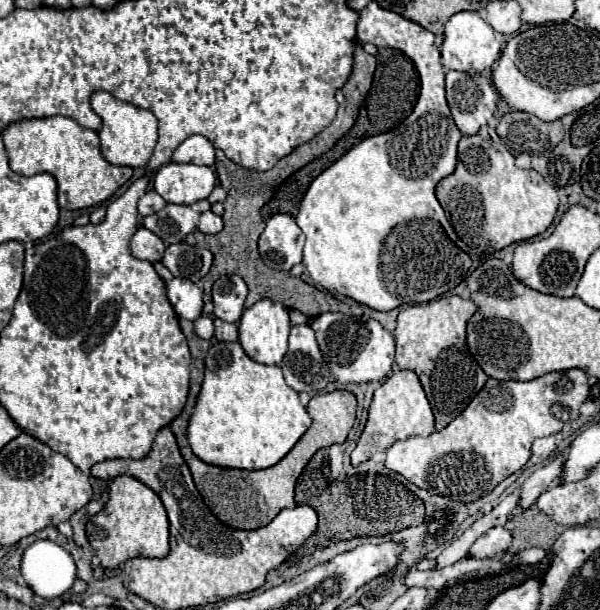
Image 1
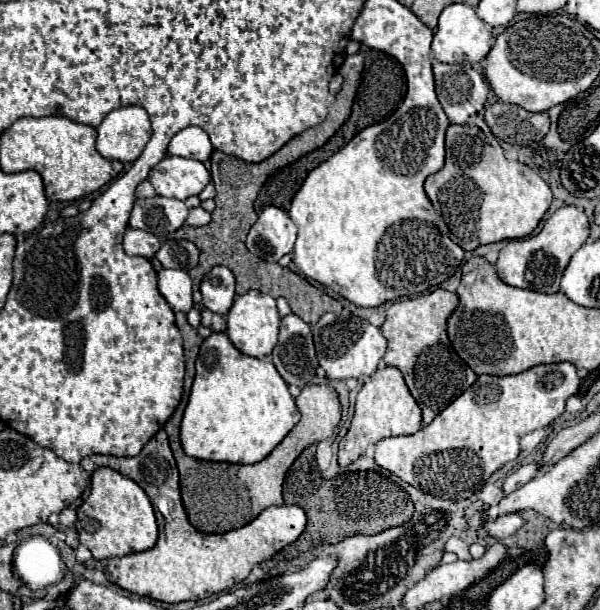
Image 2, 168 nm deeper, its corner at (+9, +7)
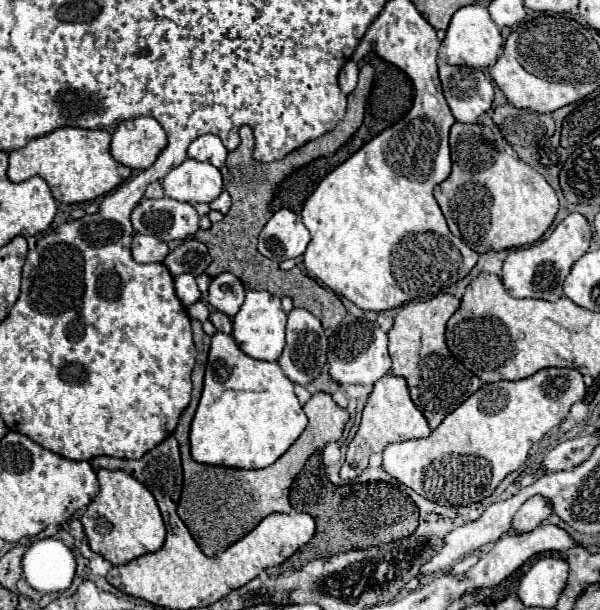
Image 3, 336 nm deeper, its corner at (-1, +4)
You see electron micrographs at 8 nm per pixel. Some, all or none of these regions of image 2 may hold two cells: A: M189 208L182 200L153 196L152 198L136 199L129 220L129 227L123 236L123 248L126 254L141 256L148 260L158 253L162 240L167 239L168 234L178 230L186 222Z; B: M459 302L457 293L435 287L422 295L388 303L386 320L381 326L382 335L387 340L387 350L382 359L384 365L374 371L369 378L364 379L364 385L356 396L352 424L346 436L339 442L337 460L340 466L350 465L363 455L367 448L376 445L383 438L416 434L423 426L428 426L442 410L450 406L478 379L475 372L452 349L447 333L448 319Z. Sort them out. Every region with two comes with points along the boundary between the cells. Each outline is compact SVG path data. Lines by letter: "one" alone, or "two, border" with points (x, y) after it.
A: two, border (129, 227), (145, 229), (161, 240)
B: two, border (384, 365), (393, 365), (401, 373), (405, 385), (421, 410), (421, 423), (423, 425)

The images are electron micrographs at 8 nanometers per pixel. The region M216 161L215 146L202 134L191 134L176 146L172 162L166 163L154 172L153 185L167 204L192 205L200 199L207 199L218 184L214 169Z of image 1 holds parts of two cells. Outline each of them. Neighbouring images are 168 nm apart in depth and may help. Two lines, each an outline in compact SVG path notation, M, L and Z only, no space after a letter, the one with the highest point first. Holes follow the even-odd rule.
M191 134L184 138L172 154L172 162L175 163L213 167L215 161L215 146L202 134Z
M169 162L154 172L153 185L167 204L192 205L200 199L207 199L218 184L218 176L212 166L192 165L192 163Z

